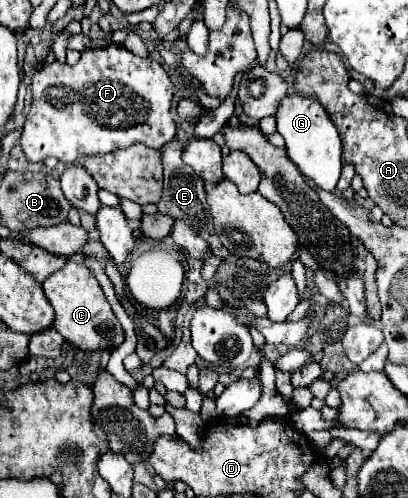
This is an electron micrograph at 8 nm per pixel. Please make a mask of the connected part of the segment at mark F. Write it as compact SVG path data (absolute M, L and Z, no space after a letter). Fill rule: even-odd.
M121 44L87 48L75 66L47 64L33 76L33 102L21 134L21 148L29 162L55 156L63 164L79 156L107 154L133 142L161 150L175 138L177 126L171 116L173 82L165 68L129 52Z

